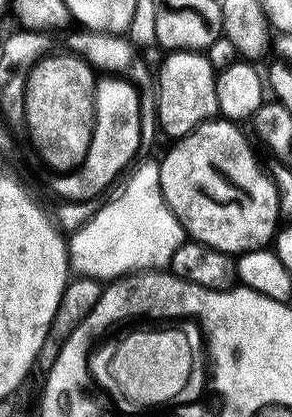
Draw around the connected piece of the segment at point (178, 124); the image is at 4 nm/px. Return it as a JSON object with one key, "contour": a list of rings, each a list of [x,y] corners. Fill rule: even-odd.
{"contour":[[[173,51],[162,57],[163,64],[160,65],[159,71],[157,67],[158,130],[176,140],[219,115],[215,84],[217,72],[213,65],[209,65],[206,54],[197,51]]]}

